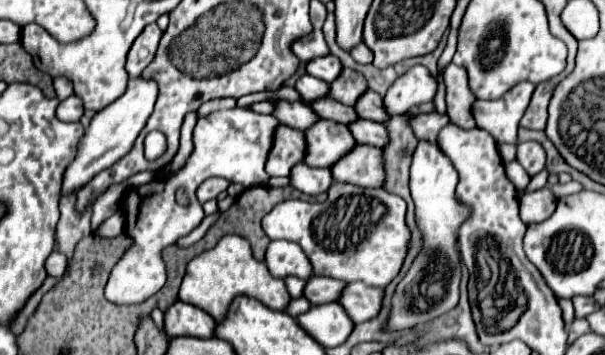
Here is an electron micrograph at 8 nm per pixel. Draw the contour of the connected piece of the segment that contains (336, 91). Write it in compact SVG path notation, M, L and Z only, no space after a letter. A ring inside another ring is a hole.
M344 67L342 75L330 85L330 97L352 107L358 101L358 95L362 95L362 91L368 91L366 77L348 67Z

